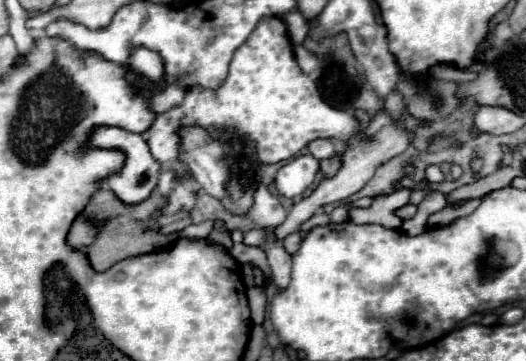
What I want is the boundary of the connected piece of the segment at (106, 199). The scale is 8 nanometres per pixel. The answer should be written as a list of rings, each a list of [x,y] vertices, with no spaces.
[[[98,189],[90,203],[86,205],[84,213],[82,215],[88,215],[92,217],[94,221],[98,223],[104,223],[106,221],[106,227],[100,231],[100,235],[96,237],[96,241],[88,247],[88,257],[90,257],[90,263],[96,271],[106,271],[110,269],[116,261],[120,259],[126,259],[126,257],[132,257],[132,255],[140,255],[140,253],[150,253],[150,251],[156,251],[156,249],[162,249],[170,243],[176,241],[176,233],[170,233],[170,235],[162,235],[158,231],[158,227],[152,227],[148,225],[152,219],[154,219],[154,213],[160,211],[164,205],[168,203],[166,197],[162,197],[158,191],[154,191],[146,201],[142,203],[136,203],[136,205],[126,205],[122,203],[110,189]]]

